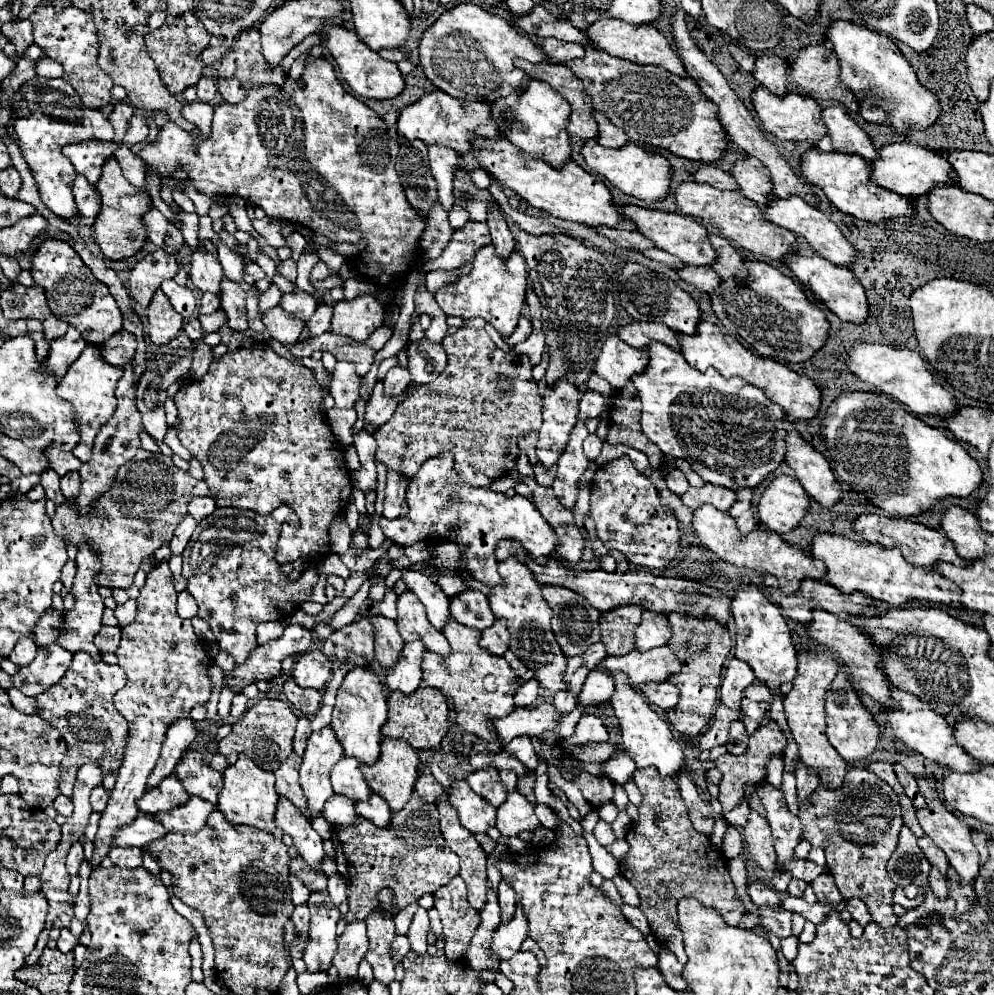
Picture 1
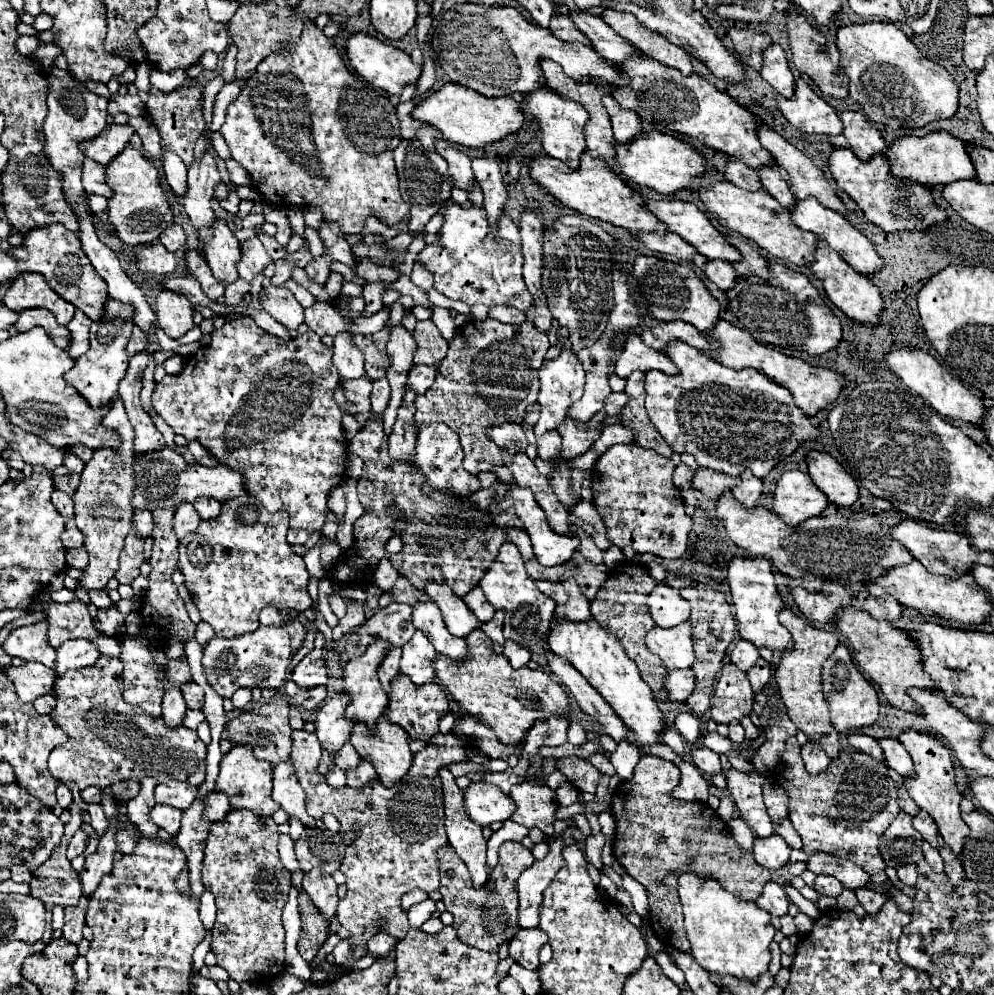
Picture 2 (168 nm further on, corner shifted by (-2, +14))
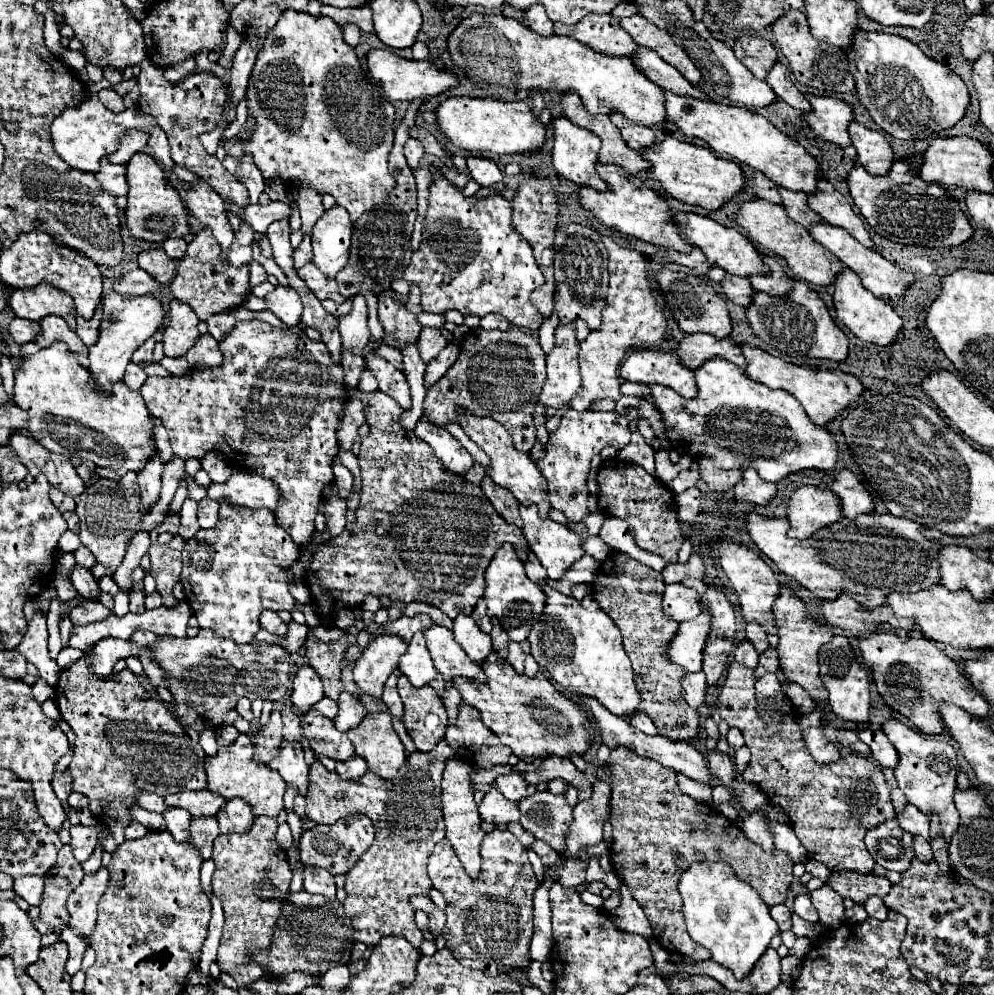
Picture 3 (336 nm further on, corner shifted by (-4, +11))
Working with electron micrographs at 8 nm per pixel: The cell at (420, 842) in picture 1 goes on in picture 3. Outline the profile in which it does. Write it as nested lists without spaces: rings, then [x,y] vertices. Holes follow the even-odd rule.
[[[441,740],[431,752],[413,752],[407,762],[401,766],[401,772],[393,780],[379,778],[373,772],[365,772],[359,780],[341,780],[337,772],[325,770],[321,762],[313,762],[309,770],[309,790],[307,790],[307,818],[317,824],[335,824],[337,820],[347,818],[351,814],[365,814],[371,818],[375,826],[375,842],[373,846],[363,854],[361,862],[347,872],[347,898],[343,902],[347,916],[353,922],[355,928],[355,940],[365,942],[369,948],[373,948],[383,936],[403,936],[407,938],[415,948],[421,946],[423,934],[417,928],[413,920],[413,906],[409,898],[413,894],[429,894],[431,880],[427,874],[427,860],[433,852],[433,846],[445,838],[445,824],[441,814],[441,774],[445,770],[445,762],[455,756],[455,752],[449,748],[445,740]]]

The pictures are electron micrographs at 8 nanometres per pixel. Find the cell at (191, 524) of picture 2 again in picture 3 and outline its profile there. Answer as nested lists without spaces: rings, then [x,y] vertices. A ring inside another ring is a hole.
[[[185,500],[183,508],[181,508],[181,526],[179,526],[179,536],[183,540],[189,540],[197,534],[199,530],[199,522],[197,522],[197,502],[193,500]]]

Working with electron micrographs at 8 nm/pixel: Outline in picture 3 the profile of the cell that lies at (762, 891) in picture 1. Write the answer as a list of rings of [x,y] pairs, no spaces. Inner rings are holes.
[[[785,904],[771,906],[771,918],[779,924],[781,930],[791,930],[791,910]]]

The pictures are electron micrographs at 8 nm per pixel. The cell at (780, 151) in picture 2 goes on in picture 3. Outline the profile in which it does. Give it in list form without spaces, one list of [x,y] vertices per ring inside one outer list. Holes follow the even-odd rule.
[[[825,178],[817,182],[817,194],[809,196],[809,208],[813,208],[827,224],[841,226],[853,238],[857,238],[863,246],[875,250],[875,244],[869,232],[863,226],[863,220],[851,210],[851,204],[845,200],[841,192],[833,188],[833,184]]]

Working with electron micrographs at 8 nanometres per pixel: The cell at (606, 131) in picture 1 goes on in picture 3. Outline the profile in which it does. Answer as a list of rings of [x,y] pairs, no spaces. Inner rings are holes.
[[[613,112],[611,116],[611,122],[621,130],[621,136],[623,140],[627,142],[629,148],[633,150],[643,150],[647,146],[651,146],[655,142],[655,134],[651,128],[645,128],[645,126],[637,126],[637,124],[631,124],[625,116]]]

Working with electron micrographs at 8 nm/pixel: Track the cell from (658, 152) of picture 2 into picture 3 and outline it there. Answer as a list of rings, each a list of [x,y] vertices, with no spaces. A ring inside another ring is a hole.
[[[667,136],[661,144],[653,144],[645,148],[643,158],[653,164],[649,174],[659,184],[657,190],[685,204],[701,206],[707,212],[719,210],[723,204],[733,200],[745,186],[745,176],[737,162],[729,158],[719,158],[709,148],[689,144],[689,142],[679,142],[673,136]]]

